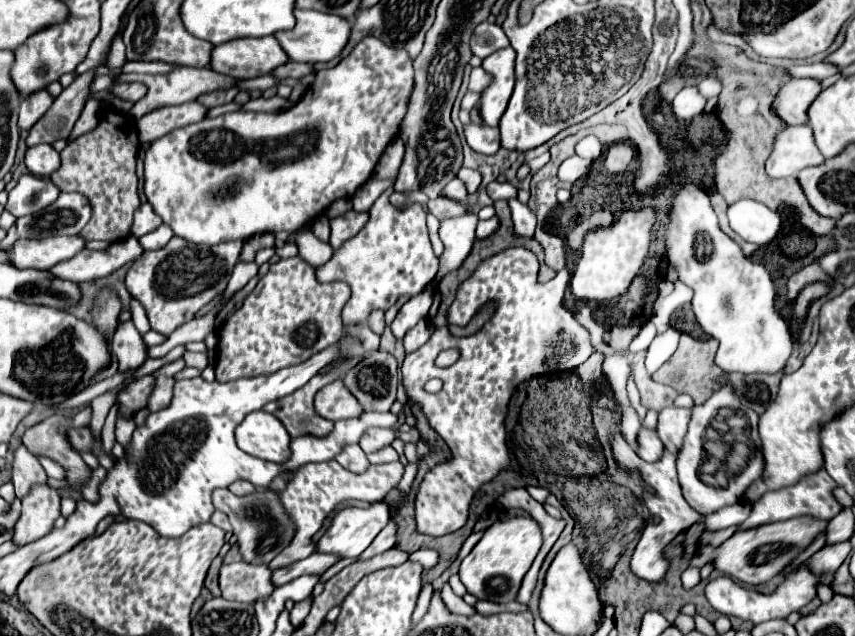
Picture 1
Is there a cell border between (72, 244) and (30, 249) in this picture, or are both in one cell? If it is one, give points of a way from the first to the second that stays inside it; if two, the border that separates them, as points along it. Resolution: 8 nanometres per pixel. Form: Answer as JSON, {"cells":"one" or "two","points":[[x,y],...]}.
{"cells":"one","points":[[51,251]]}

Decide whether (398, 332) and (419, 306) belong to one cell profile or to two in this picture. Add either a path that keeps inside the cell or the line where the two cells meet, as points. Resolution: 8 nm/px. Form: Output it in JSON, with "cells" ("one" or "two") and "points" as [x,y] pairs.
{"cells":"one","points":[[408,319]]}

